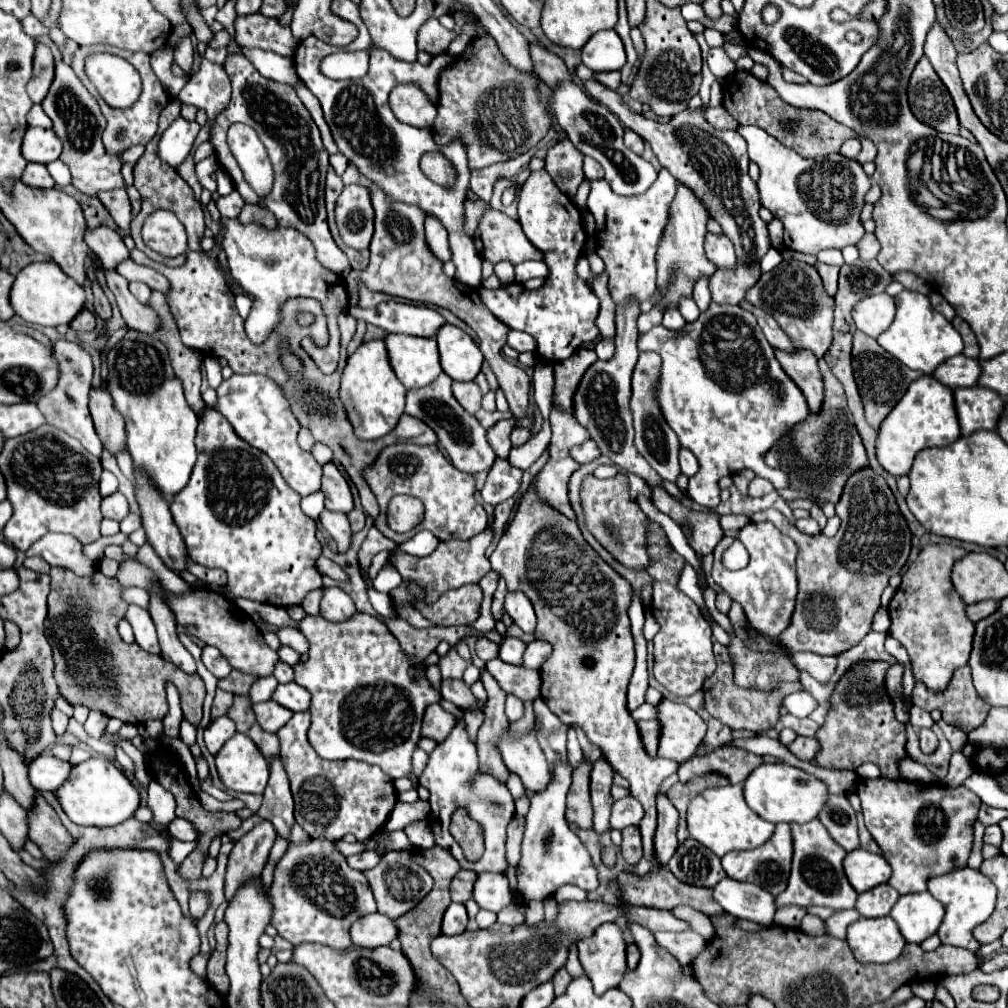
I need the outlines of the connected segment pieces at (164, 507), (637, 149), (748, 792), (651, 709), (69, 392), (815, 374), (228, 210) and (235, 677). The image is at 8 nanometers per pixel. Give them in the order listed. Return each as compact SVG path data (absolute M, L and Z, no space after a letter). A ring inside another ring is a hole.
M136 469L136 497L142 509L142 525L146 529L148 543L154 547L154 551L170 571L174 571L176 575L184 573L188 565L186 543L180 531L176 529L176 523L172 521L168 503L164 501L164 497L148 489L148 481L140 477L138 469Z
M624 129L624 143L626 143L634 153L642 155L642 151L644 151L644 141L642 141L640 135L632 133L630 129Z
M762 763L744 781L744 799L752 811L770 823L812 821L826 801L826 785L816 777L786 763Z
M644 703L644 705L640 705L636 711L632 711L632 717L634 717L636 721L650 721L650 719L658 719L658 709L656 709L654 705Z
M56 341L54 343L54 359L58 361L58 367L60 367L58 383L52 391L48 391L44 397L38 399L38 409L42 411L42 415L46 417L46 421L50 425L66 431L68 435L78 439L90 453L100 457L102 443L94 431L94 425L92 425L92 419L88 413L88 393L90 393L92 375L94 375L92 357L84 347L80 347L72 341Z
M774 349L774 353L776 353L776 359L780 361L784 373L804 393L810 411L818 411L824 391L822 391L822 377L820 377L818 363L816 363L814 355L808 349L794 349L792 353Z
M232 191L230 195L226 195L226 197L220 197L220 199L216 201L216 205L218 205L218 209L220 209L222 217L236 219L236 217L240 215L242 207L244 207L244 199L242 199L242 197L240 197L236 191Z
M232 671L228 677L220 679L218 681L218 687L224 689L224 691L230 691L234 695L246 695L250 685L256 681L256 677L248 677L246 673L240 673L240 671Z

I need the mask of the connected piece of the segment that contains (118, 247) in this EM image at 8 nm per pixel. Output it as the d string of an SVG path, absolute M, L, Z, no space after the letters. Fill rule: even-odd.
M98 227L94 231L86 231L86 245L94 251L94 255L102 261L104 269L116 269L118 263L128 259L128 249L118 233L110 227Z

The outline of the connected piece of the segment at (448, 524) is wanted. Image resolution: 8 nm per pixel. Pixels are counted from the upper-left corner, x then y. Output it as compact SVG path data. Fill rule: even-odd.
M398 443L386 447L380 457L374 461L370 469L364 471L364 479L372 487L378 505L380 505L380 515L376 517L376 527L380 529L382 535L392 539L394 543L402 543L410 537L414 537L418 531L432 531L440 541L450 541L450 539L470 539L476 533L484 531L488 525L488 517L484 507L474 499L474 479L472 475L466 475L452 467L452 463L444 457L444 453L434 445L412 445L412 443ZM394 495L412 495L418 497L424 503L424 521L418 523L412 531L408 533L396 533L388 529L386 523L386 509L388 503Z

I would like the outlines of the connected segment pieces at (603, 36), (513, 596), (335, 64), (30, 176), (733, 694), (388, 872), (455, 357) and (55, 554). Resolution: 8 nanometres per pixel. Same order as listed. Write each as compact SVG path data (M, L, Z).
M614 29L594 33L582 47L582 63L594 73L622 69L626 63L626 53L618 33Z
M508 593L506 613L512 617L512 621L524 633L534 633L536 615L534 615L534 609L532 609L532 603L528 601L528 597L524 597L524 593Z
M370 49L328 55L322 61L322 73L332 79L360 79L368 73L368 53Z
M28 163L24 177L22 177L22 183L28 187L36 187L36 189L52 189L54 187L54 179L46 171L46 167L36 165L36 163Z
M714 643L714 655L716 655L718 667L716 667L714 675L708 677L708 681L704 683L704 689L702 689L704 691L704 697L706 697L704 707L708 709L710 715L714 715L716 719L720 719L724 725L728 725L734 731L746 729L746 731L752 731L756 735L766 733L780 719L780 713L778 713L780 701L788 693L802 689L800 683L782 683L780 689L776 689L772 693L762 693L762 691L756 691L756 689L740 689L732 681L732 661L730 661L730 657L726 653L726 647L720 645L720 643Z
M412 847L406 849L396 849L396 851L388 851L382 855L380 863L368 871L364 871L376 903L378 903L378 913L388 915L390 919L396 919L400 915L404 915L406 911L410 911L414 905L418 905L434 887L434 879L430 877L430 873L418 865L412 857Z
M442 325L436 333L440 365L454 381L470 381L478 375L482 365L482 353L474 339L458 327Z
M48 533L42 539L38 539L32 549L26 551L30 557L42 557L50 565L68 567L76 575L92 575L96 573L96 563L86 559L82 555L82 545L74 537L62 535L62 533Z

